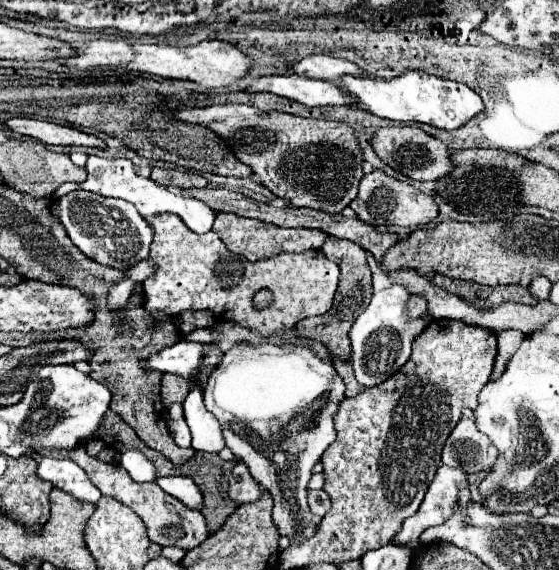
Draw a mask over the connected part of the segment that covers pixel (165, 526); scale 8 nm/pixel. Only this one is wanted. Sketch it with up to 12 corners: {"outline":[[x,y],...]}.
{"outline":[[83,445],[73,459],[103,495],[123,501],[161,547],[199,547],[209,537],[201,511],[157,483],[137,483]]}

